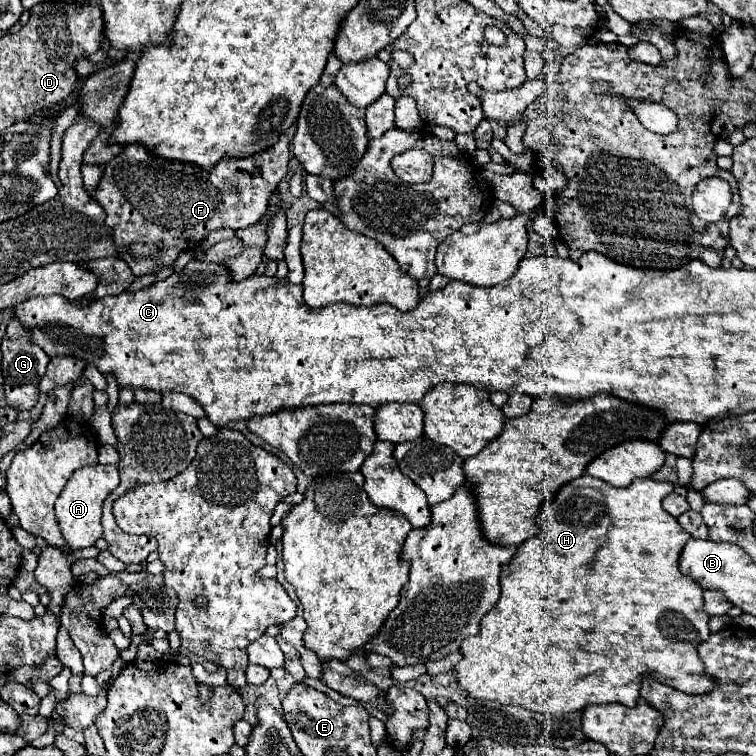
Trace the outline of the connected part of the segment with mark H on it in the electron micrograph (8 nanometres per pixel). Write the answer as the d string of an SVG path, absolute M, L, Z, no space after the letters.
M581 475L579 479L573 479L571 483L561 487L557 497L543 507L543 515L545 515L543 531L537 537L525 541L519 547L519 553L511 559L511 563L501 571L501 597L495 603L495 607L483 615L479 633L463 641L461 645L463 659L455 667L459 675L457 677L459 685L475 699L489 699L501 705L519 705L527 711L535 711L541 715L563 715L563 713L583 711L587 705L593 705L593 703L597 705L621 703L625 707L635 707L639 699L639 689L643 683L637 679L649 677L649 675L655 675L659 679L671 679L665 683L687 695L709 693L715 687L715 681L705 671L705 665L697 653L697 647L709 639L709 627L707 627L709 615L703 609L703 587L679 571L679 555L685 543L691 539L691 535L677 523L675 517L665 513L661 507L663 497L669 495L671 491L673 491L671 483L659 483L649 477L633 481L629 487L615 489L613 485L607 485L605 481L599 481L597 477Z

